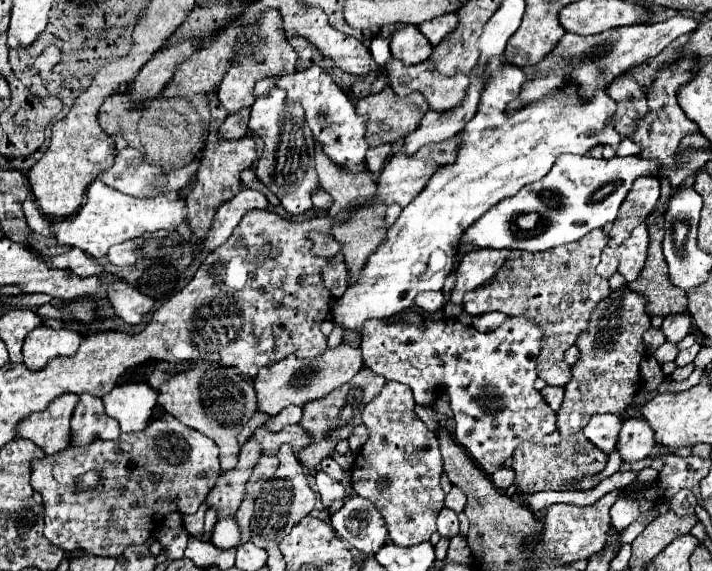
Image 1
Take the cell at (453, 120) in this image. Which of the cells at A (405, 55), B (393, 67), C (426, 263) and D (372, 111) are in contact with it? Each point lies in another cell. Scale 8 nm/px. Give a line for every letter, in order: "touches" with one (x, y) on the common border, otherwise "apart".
A: apart
B: touches (458, 104)
C: touches (476, 106)
D: touches (417, 125)

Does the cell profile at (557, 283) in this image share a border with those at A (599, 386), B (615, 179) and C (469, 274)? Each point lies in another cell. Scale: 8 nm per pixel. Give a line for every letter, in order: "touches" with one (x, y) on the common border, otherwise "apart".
A: touches (589, 316)
B: touches (557, 246)
C: touches (488, 282)

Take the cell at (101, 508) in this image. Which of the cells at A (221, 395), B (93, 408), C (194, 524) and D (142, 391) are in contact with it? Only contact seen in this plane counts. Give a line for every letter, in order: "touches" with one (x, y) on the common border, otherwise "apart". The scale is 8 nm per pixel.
A: touches (199, 432)
B: touches (96, 440)
C: touches (193, 512)
D: touches (139, 429)

